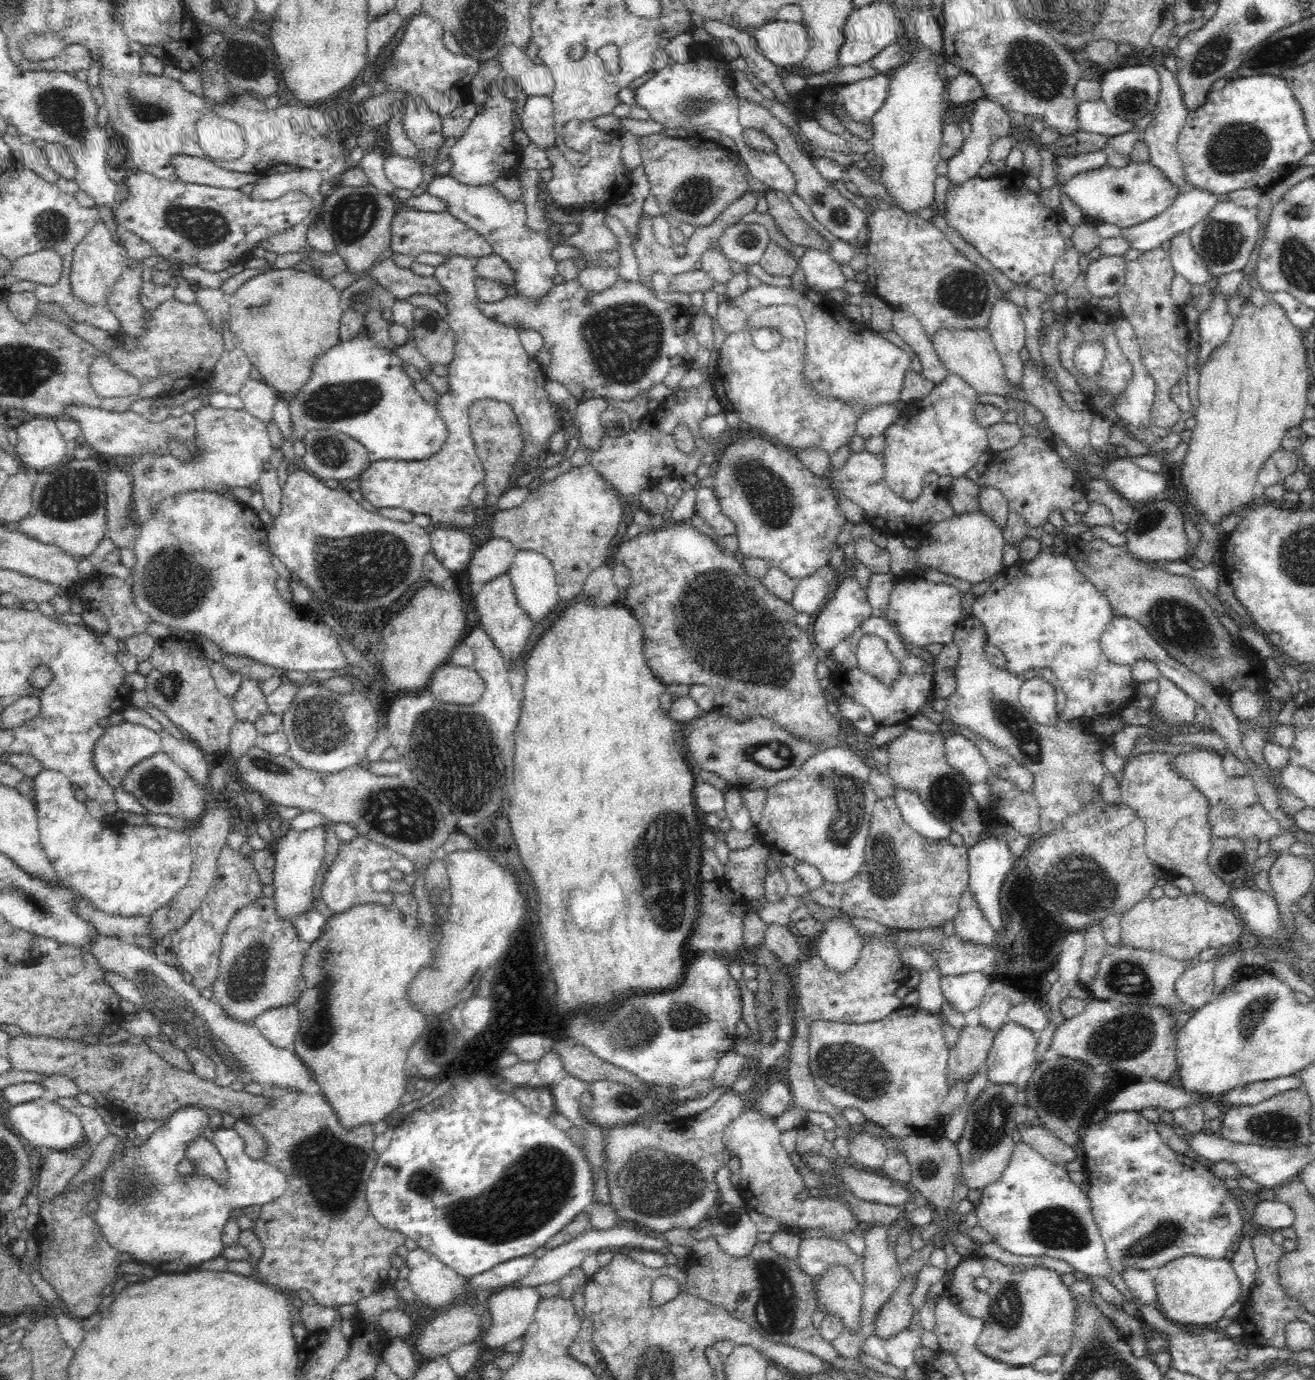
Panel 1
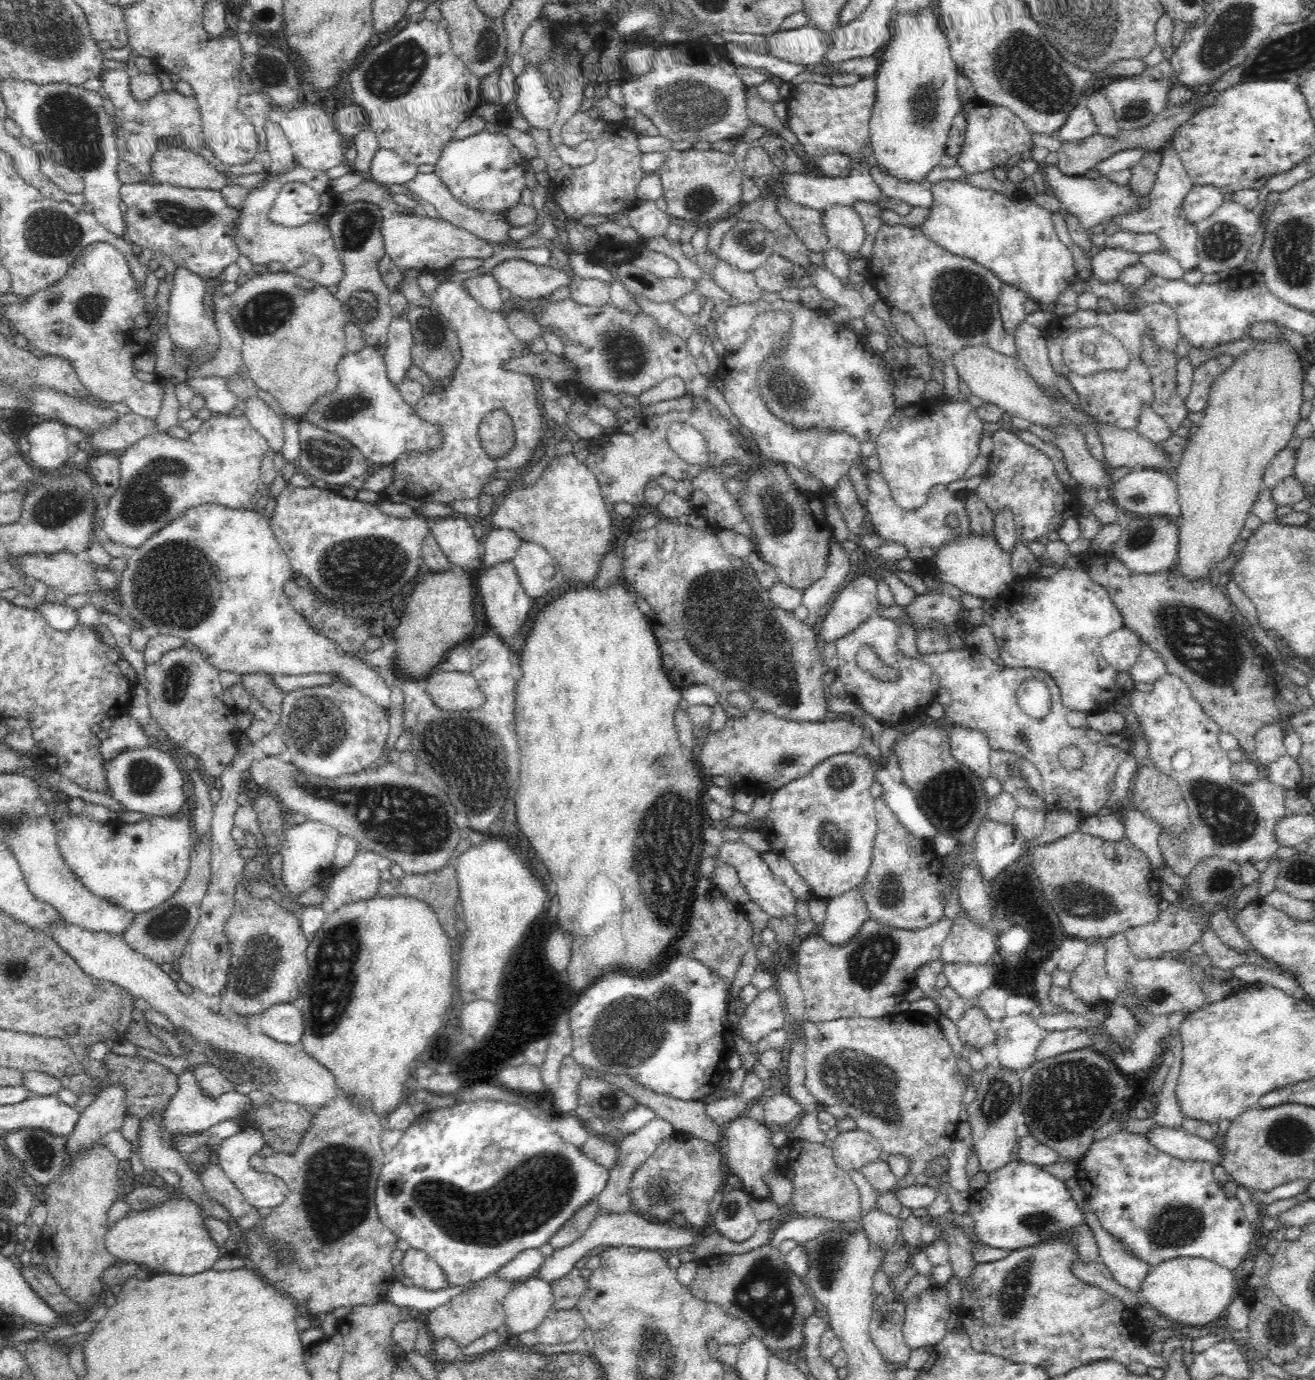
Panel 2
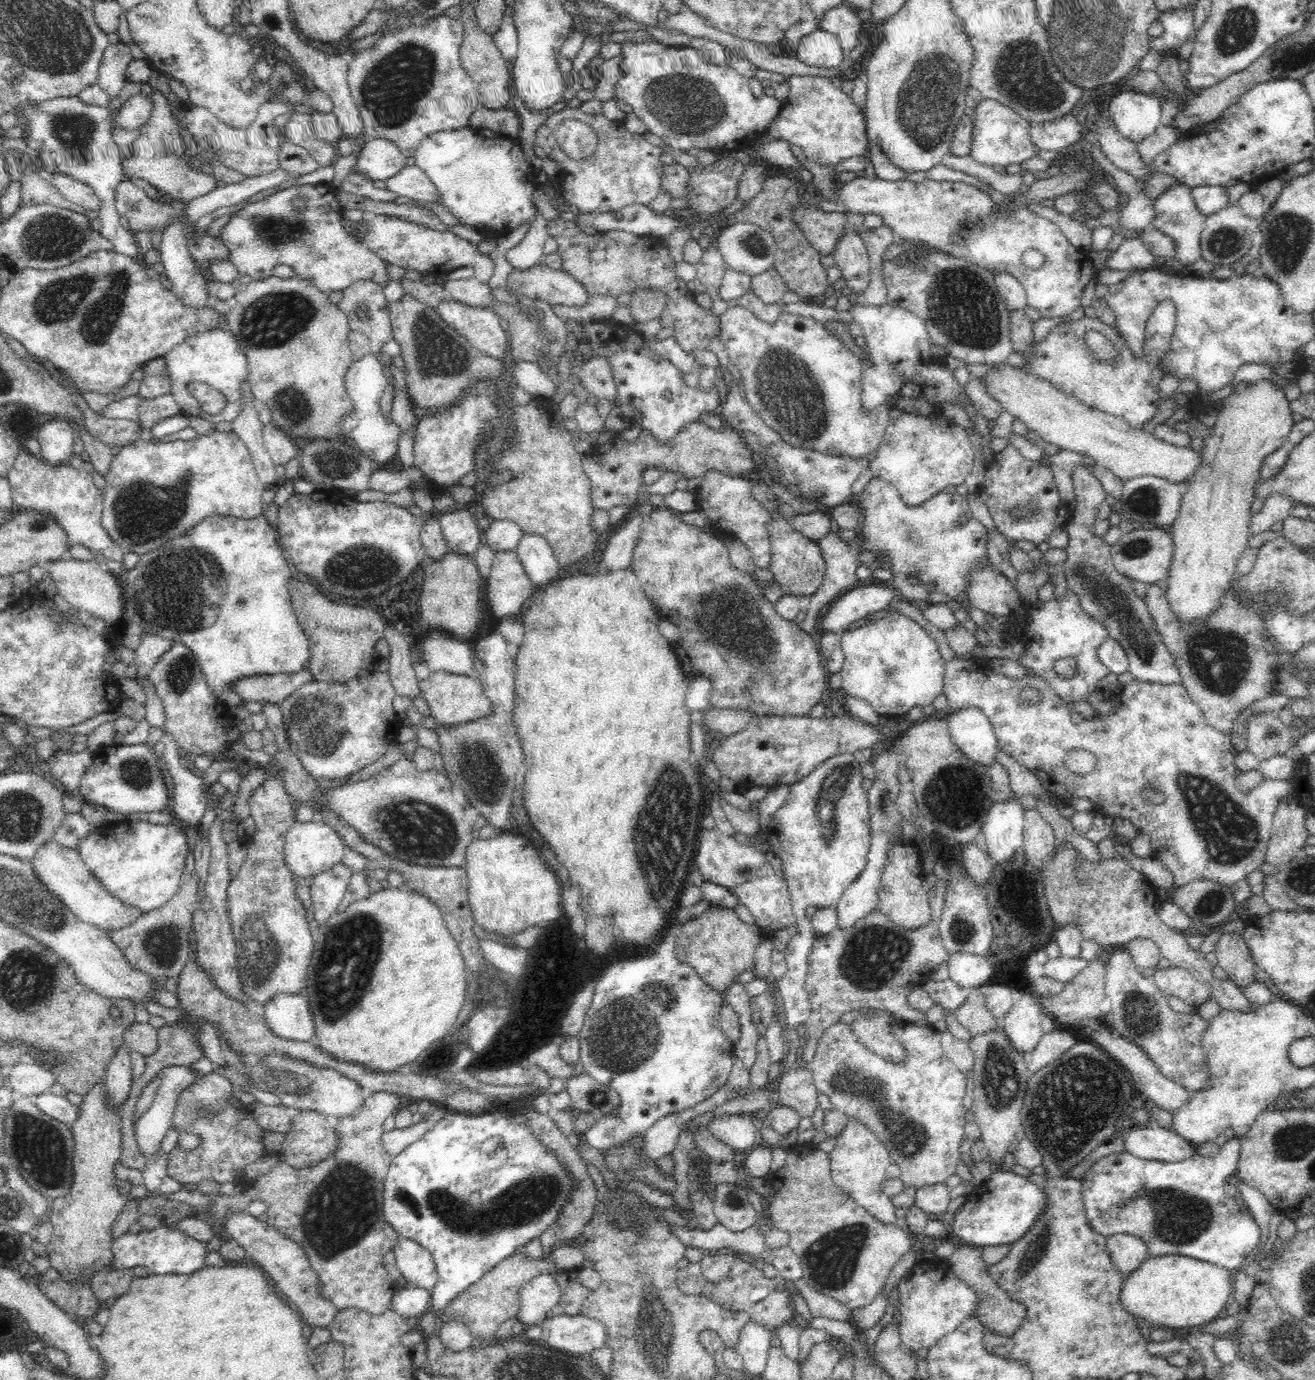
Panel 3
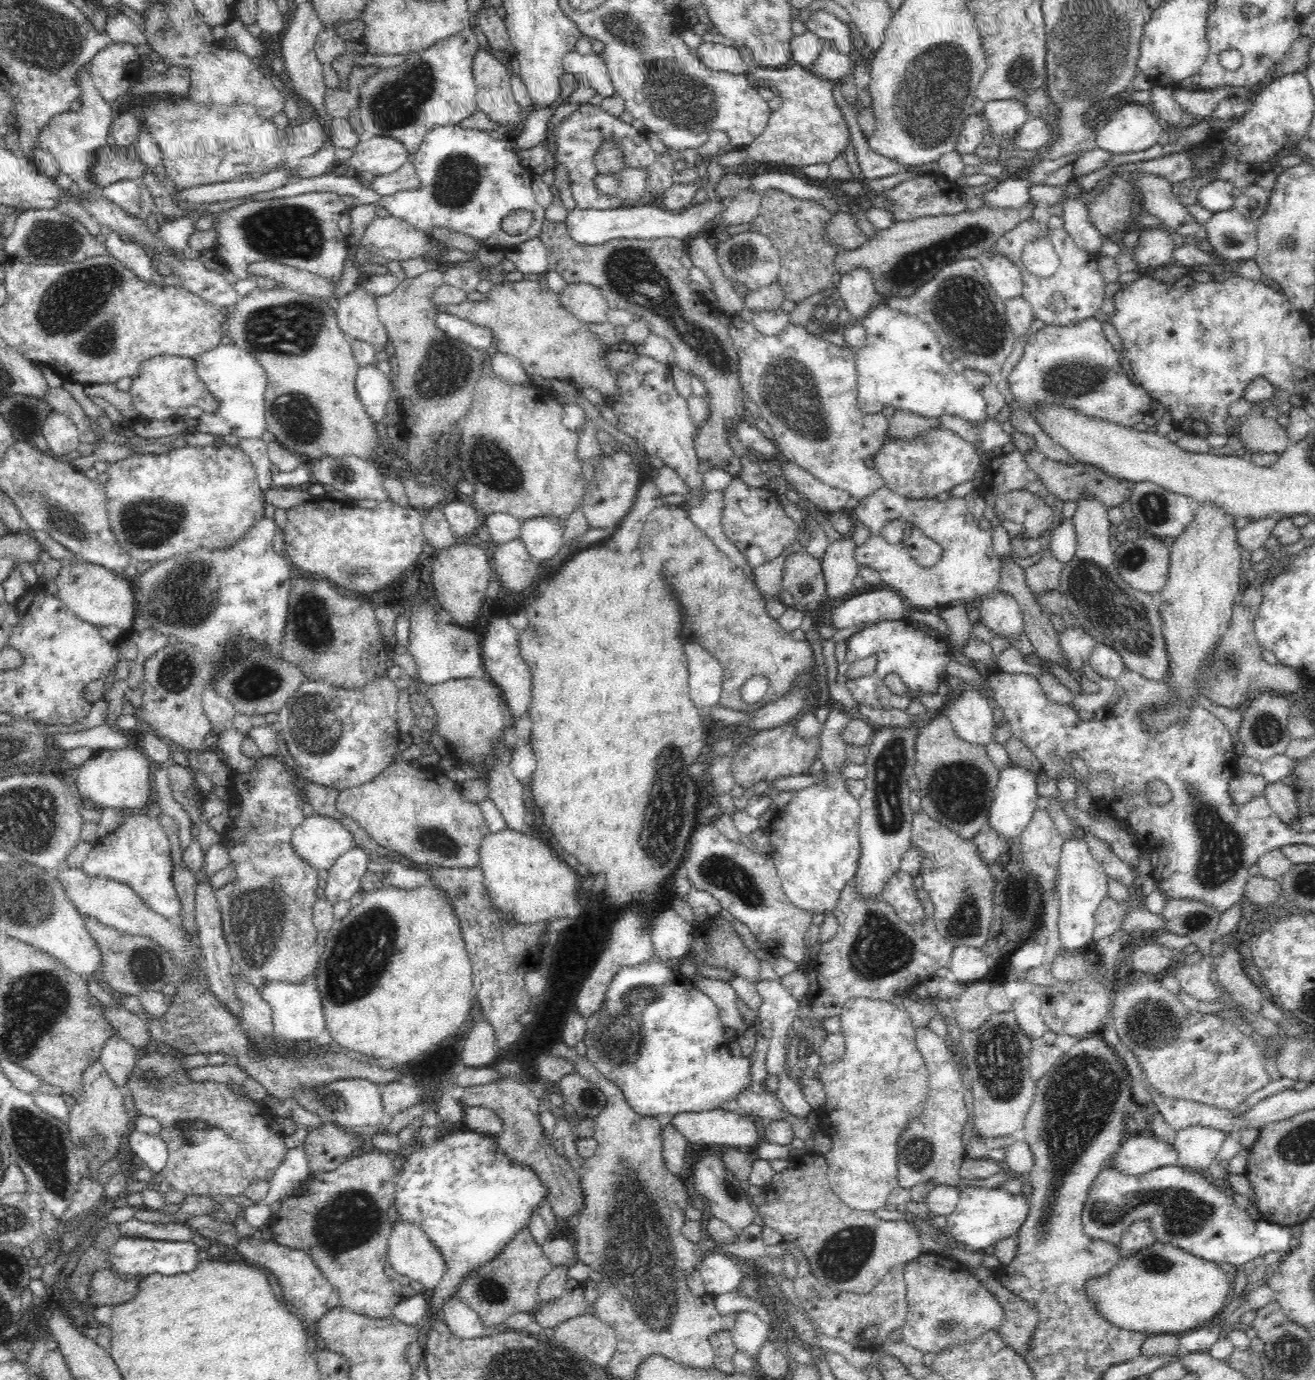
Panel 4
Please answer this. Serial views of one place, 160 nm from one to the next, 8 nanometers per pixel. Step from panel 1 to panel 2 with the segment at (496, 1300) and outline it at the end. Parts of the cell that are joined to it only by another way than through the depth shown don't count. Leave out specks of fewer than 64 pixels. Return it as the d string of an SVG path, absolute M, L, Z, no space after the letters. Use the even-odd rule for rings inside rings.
M532 1276L517 1283L503 1300L509 1335L534 1332L552 1309L554 1299L552 1285L542 1277Z

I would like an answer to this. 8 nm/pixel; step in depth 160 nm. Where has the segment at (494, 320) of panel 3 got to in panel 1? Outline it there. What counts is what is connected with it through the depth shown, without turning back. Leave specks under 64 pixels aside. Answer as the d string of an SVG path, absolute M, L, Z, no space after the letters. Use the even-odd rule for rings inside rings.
M446 256L446 262L442 262L440 266L437 266L435 268L435 274L436 280L440 283L440 286L443 286L443 289L446 290L446 298L448 298L448 302L446 302L445 306L448 309L447 315L445 316L445 321L450 325L450 328L454 332L455 337L455 352L454 357L451 362L451 364L448 366L448 384L450 384L449 392L441 393L440 398L436 400L436 404L434 405L437 409L438 415L442 418L442 421L446 423L446 429L448 429L448 436L446 436L446 442L444 442L444 446L436 452L436 454L432 454L432 456L429 456L428 458L424 458L422 460L388 460L388 461L376 461L371 462L367 468L367 470L364 470L364 473L360 476L360 482L361 482L361 488L360 492L362 494L362 498L369 500L372 505L374 505L376 508L380 509L382 507L384 508L403 508L404 510L410 511L413 514L424 514L432 519L432 524L435 526L450 526L450 527L456 527L459 528L466 528L467 526L470 526L474 522L474 518L471 517L470 514L464 513L464 511L460 511L462 506L468 505L470 500L470 494L472 494L472 491L474 491L475 486L478 486L478 484L482 485L485 484L486 474L485 468L482 466L483 462L480 460L480 457L477 456L477 450L475 447L475 442L473 441L471 431L470 431L470 420L469 420L469 410L470 406L472 404L475 404L477 401L480 400L494 400L497 402L504 402L508 404L512 411L516 414L516 417L518 418L519 425L522 429L522 437L524 439L524 448L522 449L522 452L520 453L520 456L518 457L518 460L515 462L515 465L513 468L517 473L521 473L522 471L525 471L528 467L530 468L537 462L539 459L542 459L544 454L548 452L548 444L550 438L554 436L554 433L560 428L561 420L559 419L558 412L556 411L554 401L549 397L549 394L546 393L546 390L544 389L545 383L547 382L547 375L544 372L544 368L541 364L538 363L536 360L536 357L534 356L528 356L524 348L522 347L522 344L520 343L520 336L516 328L510 326L510 325L503 325L499 322L496 322L492 320L491 318L488 318L486 315L483 315L480 312L480 309L478 308L478 305L476 305L477 298L477 290L476 290L476 275L474 272L474 266L475 261L472 258L466 258L464 256Z

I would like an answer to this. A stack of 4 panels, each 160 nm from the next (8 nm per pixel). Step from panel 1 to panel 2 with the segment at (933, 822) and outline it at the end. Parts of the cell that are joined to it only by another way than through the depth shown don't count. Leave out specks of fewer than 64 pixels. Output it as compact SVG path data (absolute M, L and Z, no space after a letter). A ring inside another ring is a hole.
M888 766L874 772L875 780L883 786L884 801L892 809L899 822L916 838L933 839L938 831L922 812L912 789L903 782L896 783L888 771Z

